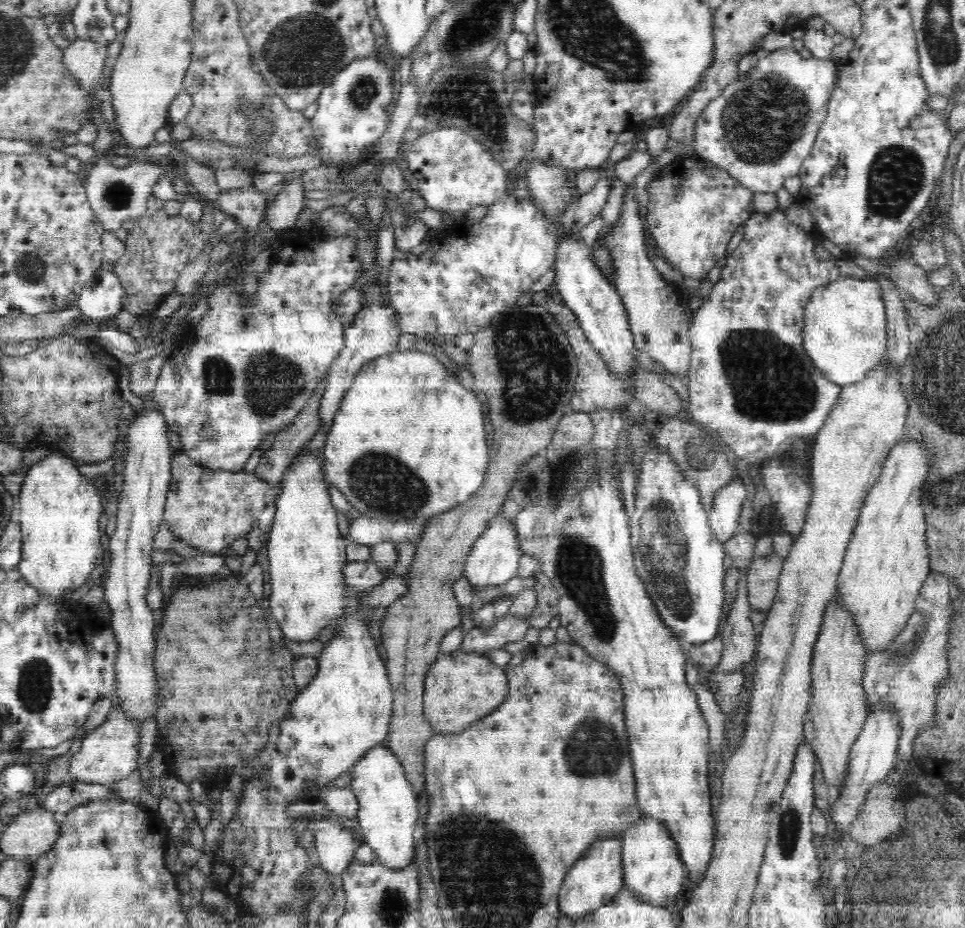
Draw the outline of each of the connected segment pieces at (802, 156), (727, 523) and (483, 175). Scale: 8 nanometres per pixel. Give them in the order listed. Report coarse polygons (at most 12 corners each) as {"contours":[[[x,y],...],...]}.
{"contours":[[[763,54],[693,122],[702,158],[756,193],[796,176],[839,77]],[[740,478],[718,491],[707,513],[716,540],[739,532],[748,490]],[[444,125],[406,158],[426,206],[465,219],[506,196],[484,145]]]}

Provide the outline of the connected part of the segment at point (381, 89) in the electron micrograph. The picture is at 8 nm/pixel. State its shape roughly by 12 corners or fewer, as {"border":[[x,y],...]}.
{"border":[[342,67],[310,119],[318,156],[348,170],[390,126],[392,70]]}

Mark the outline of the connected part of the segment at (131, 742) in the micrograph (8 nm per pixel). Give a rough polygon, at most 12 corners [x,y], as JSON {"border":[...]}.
{"border":[[114,702],[70,778],[106,786],[138,769],[139,730]]}

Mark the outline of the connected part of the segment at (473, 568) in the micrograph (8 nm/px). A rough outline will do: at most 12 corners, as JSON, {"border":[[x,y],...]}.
{"border":[[492,518],[465,562],[475,593],[518,574],[514,519]]}

